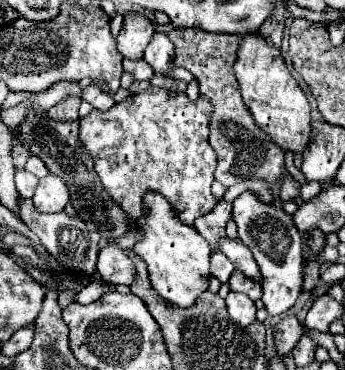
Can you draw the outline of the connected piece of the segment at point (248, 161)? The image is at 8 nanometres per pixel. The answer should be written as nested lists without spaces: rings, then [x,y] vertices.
[[[174,29],[170,41],[176,47],[176,65],[188,69],[200,83],[200,95],[212,103],[210,119],[210,145],[218,155],[218,167],[214,171],[216,179],[262,179],[270,189],[278,185],[286,175],[284,153],[278,149],[246,113],[238,81],[234,77],[234,61],[240,47],[238,35],[208,33],[202,29]]]

